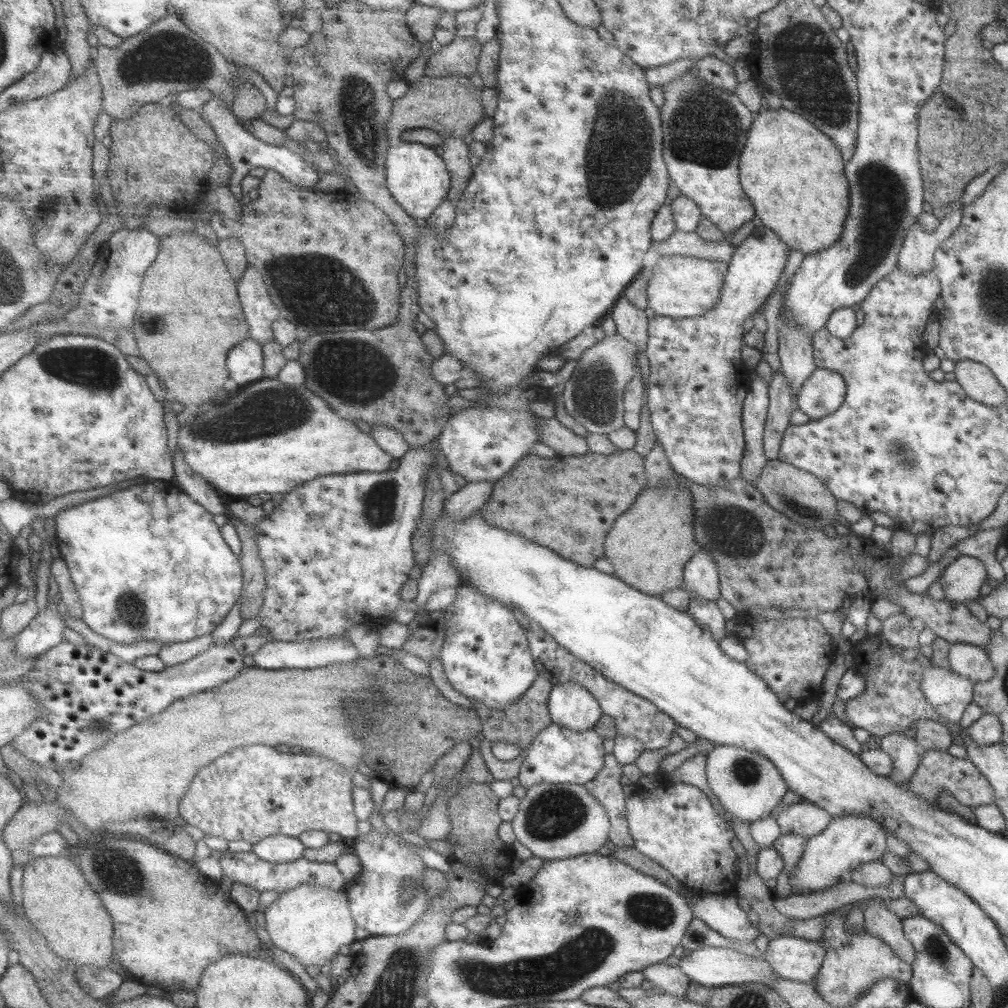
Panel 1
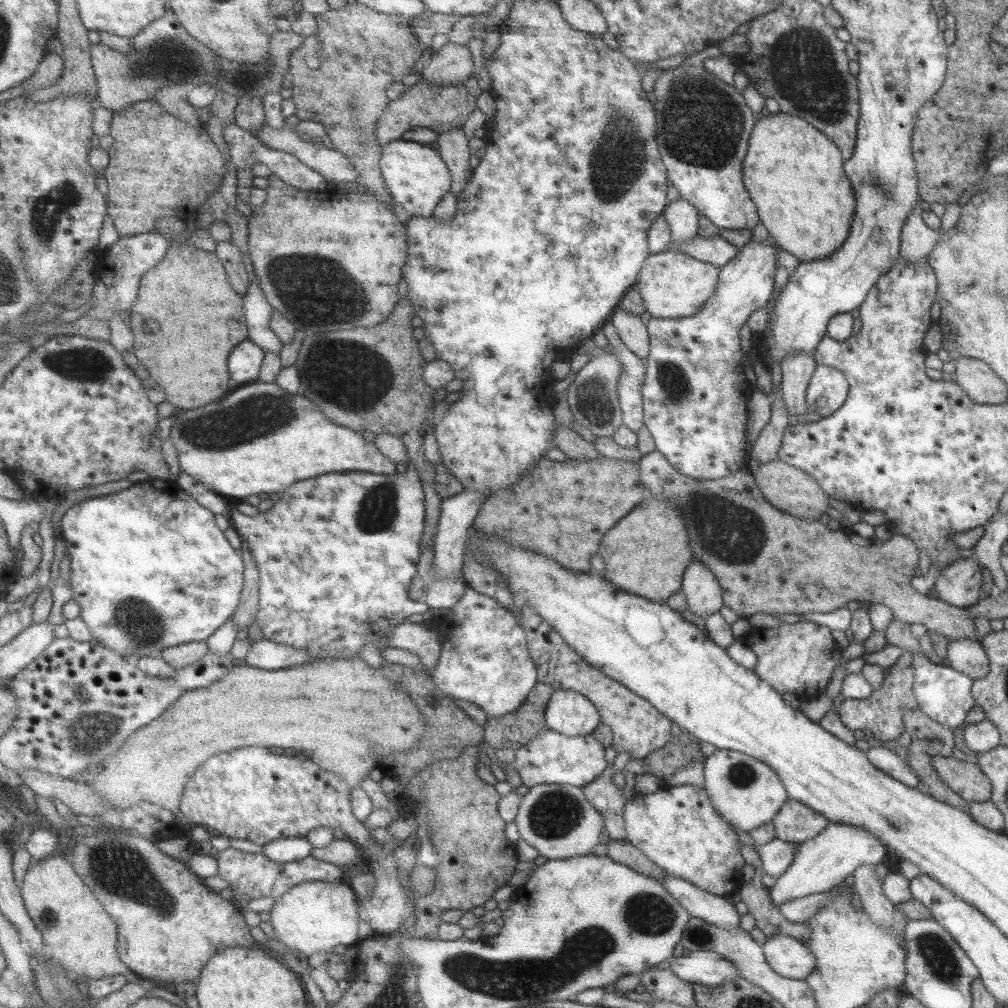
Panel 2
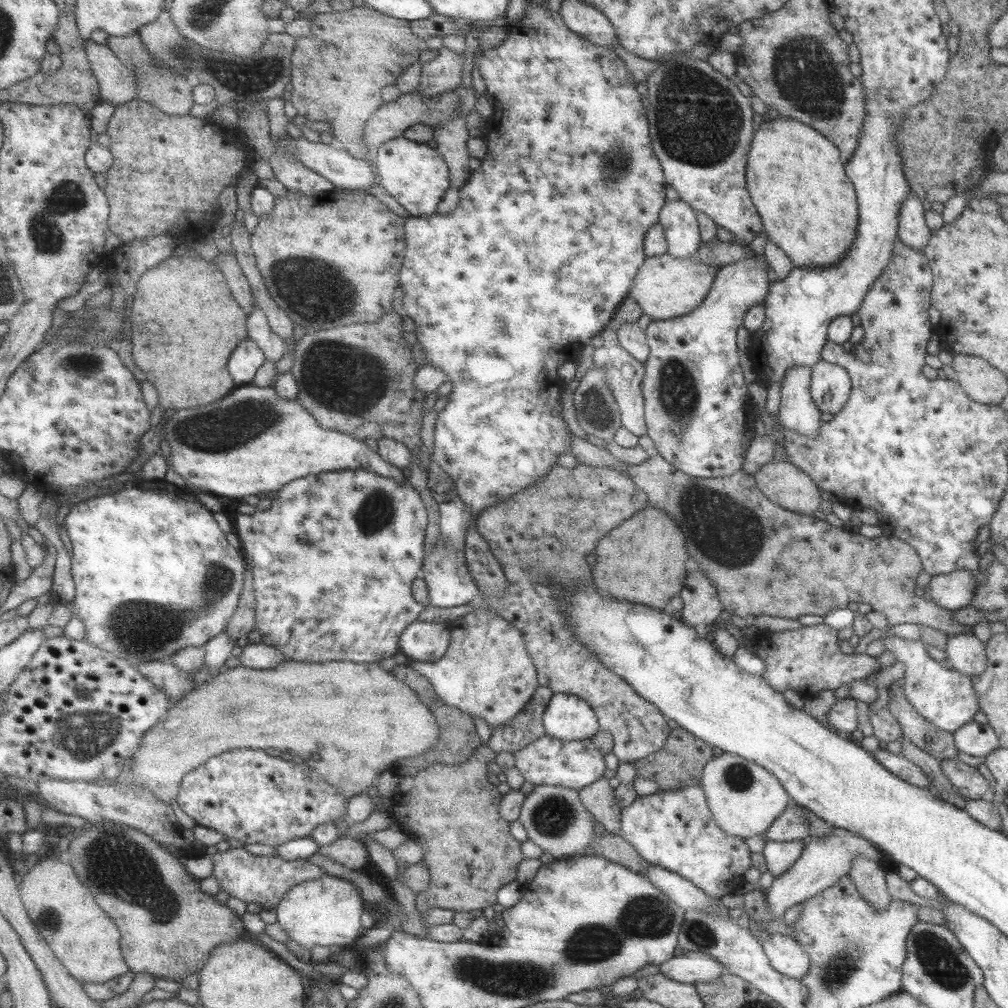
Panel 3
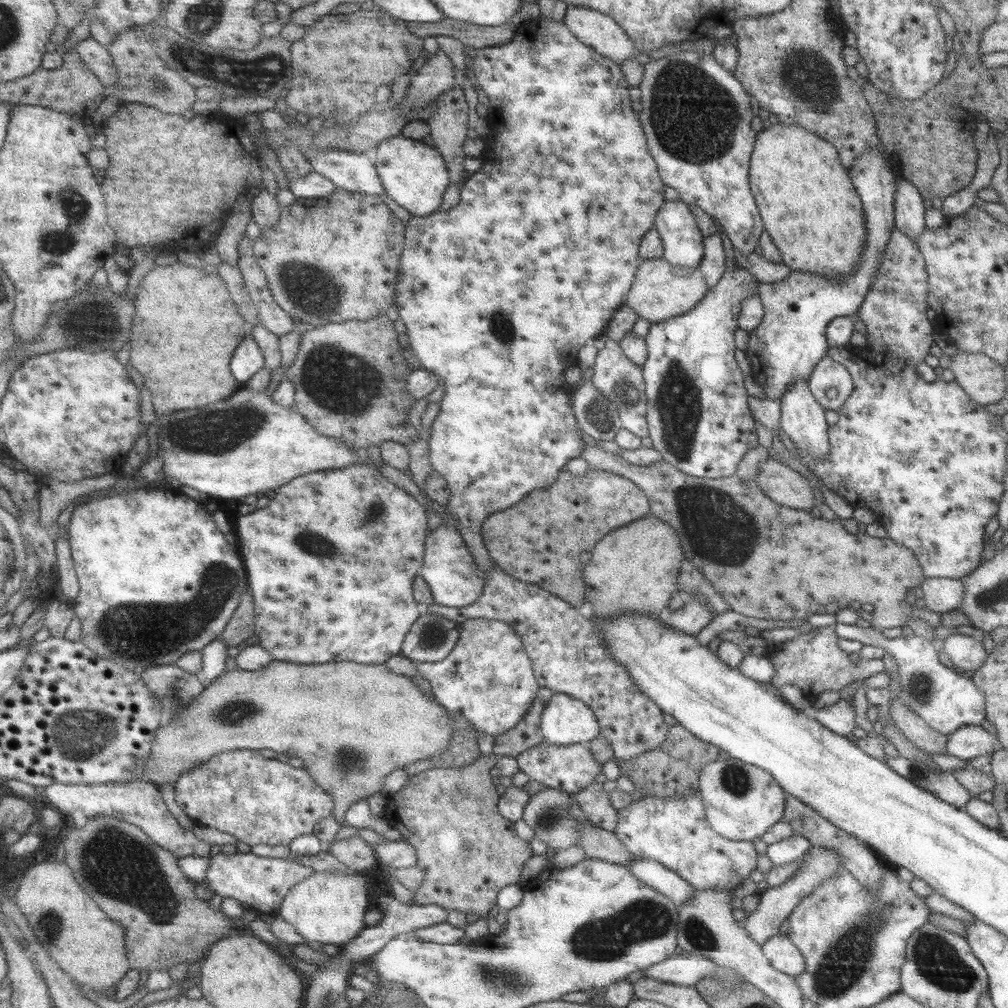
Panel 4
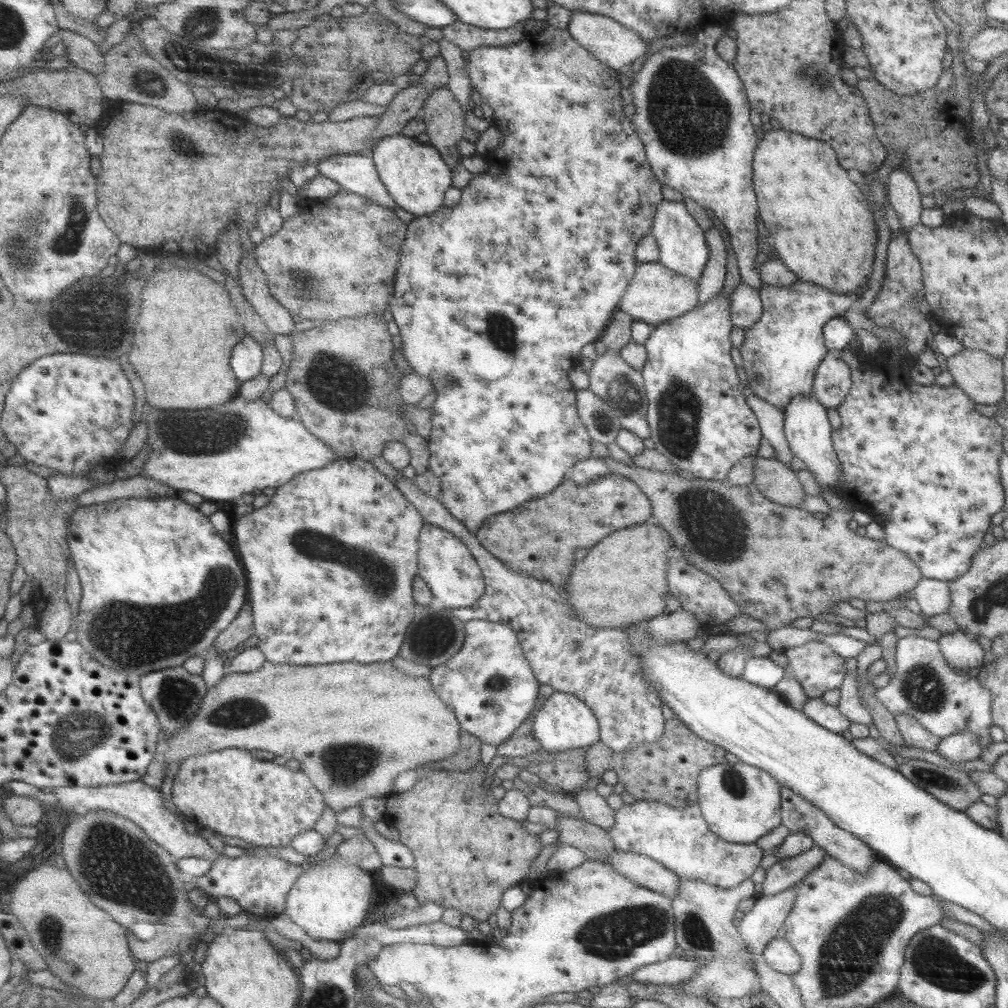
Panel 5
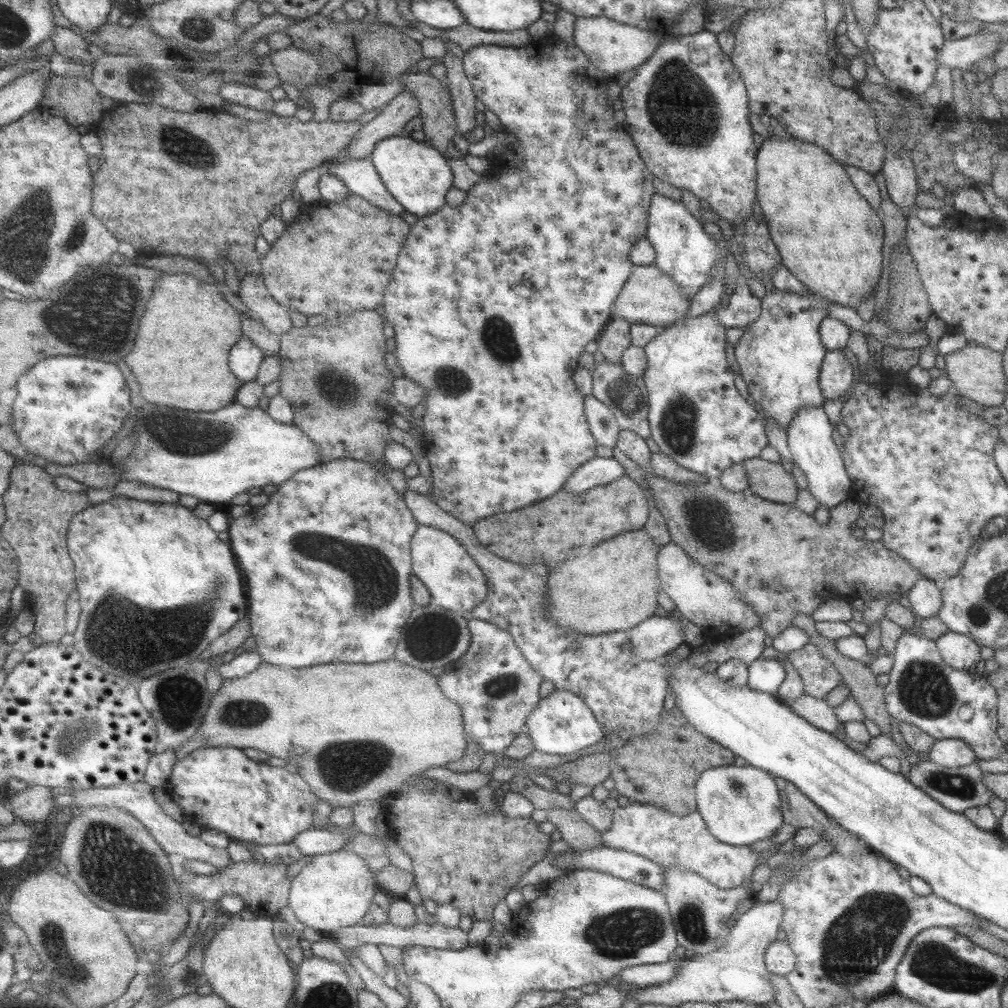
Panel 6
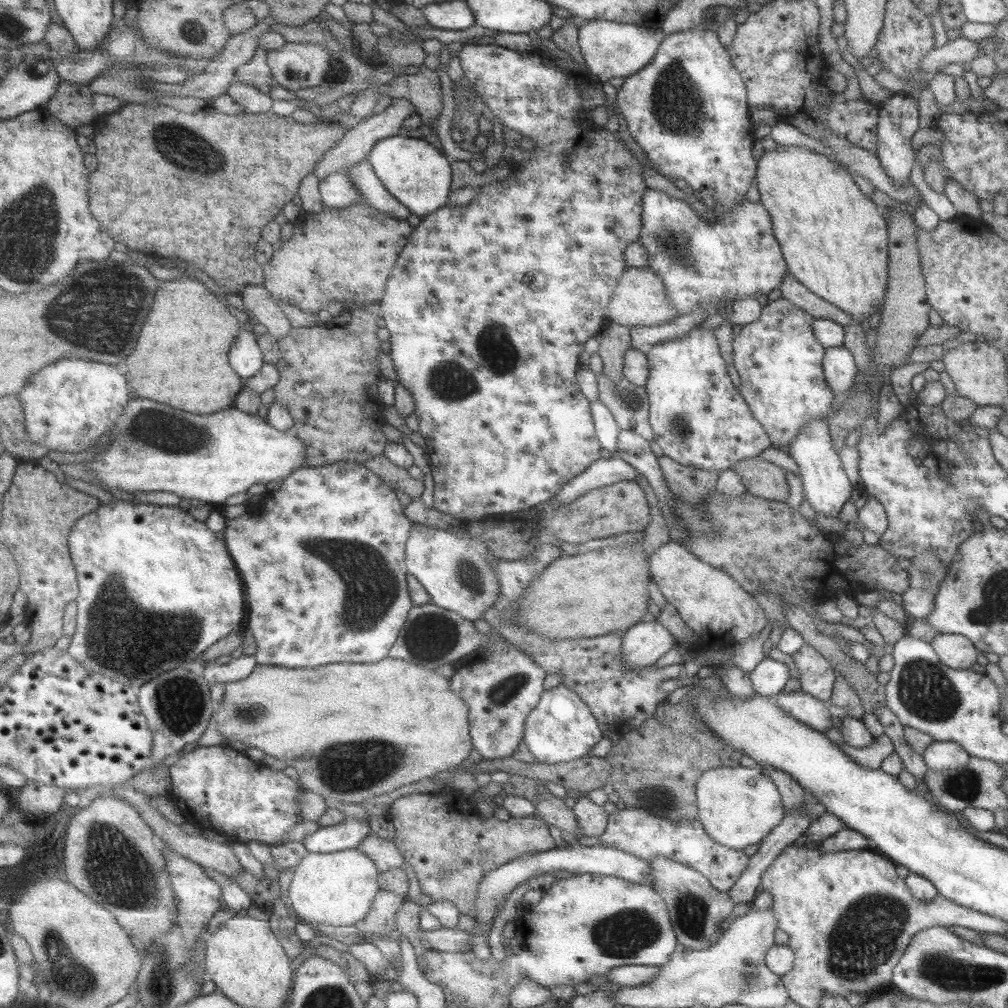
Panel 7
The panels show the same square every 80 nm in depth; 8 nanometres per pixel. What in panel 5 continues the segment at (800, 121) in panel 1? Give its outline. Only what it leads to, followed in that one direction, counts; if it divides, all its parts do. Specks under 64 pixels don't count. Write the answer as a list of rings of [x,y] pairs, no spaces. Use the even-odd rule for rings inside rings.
[[[771,128],[757,141],[751,180],[775,256],[807,283],[860,296],[871,274],[876,225],[864,194],[839,166],[831,145]]]

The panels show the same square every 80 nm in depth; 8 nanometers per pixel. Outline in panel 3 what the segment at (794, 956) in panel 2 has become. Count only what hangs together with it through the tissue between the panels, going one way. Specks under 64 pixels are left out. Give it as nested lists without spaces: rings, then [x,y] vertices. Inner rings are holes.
[[[767,935],[761,940],[769,965],[785,977],[799,980],[809,969],[809,956],[789,936]]]

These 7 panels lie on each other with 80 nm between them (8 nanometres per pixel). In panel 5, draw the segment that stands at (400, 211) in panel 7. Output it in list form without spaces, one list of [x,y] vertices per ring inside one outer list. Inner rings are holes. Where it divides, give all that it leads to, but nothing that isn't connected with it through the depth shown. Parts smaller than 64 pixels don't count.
[[[334,154],[332,157],[321,159],[317,165],[321,175],[341,183],[342,188],[346,191],[362,194],[363,196],[370,198],[372,201],[392,209],[398,206],[395,199],[391,196],[389,189],[381,180],[374,157],[365,154]]]

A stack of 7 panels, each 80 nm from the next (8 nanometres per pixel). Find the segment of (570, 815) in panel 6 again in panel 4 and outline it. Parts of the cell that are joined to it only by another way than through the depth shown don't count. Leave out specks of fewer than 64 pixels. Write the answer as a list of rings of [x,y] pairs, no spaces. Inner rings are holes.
[[[580,823],[577,846],[584,850],[587,858],[603,859],[619,866],[628,866],[633,857],[614,832],[588,825],[584,827],[582,823]]]

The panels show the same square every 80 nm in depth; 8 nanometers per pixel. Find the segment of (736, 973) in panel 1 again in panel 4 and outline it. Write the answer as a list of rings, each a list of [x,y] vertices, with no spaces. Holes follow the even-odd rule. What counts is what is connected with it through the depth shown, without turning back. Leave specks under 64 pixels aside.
[[[682,953],[643,970],[641,978],[693,987],[699,980],[711,977],[715,968],[705,956]]]

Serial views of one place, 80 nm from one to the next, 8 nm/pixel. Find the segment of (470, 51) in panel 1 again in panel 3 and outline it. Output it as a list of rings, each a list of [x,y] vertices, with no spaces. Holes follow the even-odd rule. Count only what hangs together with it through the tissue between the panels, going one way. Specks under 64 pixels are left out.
[[[441,47],[433,60],[422,64],[420,93],[435,96],[442,92],[455,91],[463,84],[465,56],[451,48]]]

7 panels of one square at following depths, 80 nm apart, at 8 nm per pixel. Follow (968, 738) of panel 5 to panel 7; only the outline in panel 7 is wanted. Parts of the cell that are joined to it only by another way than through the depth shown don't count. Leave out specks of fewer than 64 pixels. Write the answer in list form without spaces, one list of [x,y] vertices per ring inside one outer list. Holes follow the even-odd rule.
[[[932,741],[921,756],[927,768],[934,771],[965,766],[970,757],[957,743],[943,741]]]

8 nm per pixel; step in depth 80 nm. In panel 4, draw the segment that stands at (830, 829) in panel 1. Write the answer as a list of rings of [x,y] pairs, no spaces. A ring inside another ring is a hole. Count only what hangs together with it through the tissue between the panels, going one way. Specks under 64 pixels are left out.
[[[811,845],[806,853],[802,856],[802,863],[797,867],[797,870],[786,878],[781,884],[772,886],[760,891],[760,899],[757,908],[749,913],[749,916],[744,919],[743,930],[753,942],[761,946],[771,936],[778,934],[780,924],[788,918],[790,912],[796,907],[798,902],[801,902],[806,896],[809,896],[813,889],[826,878],[840,868],[840,858],[833,849],[824,846]]]

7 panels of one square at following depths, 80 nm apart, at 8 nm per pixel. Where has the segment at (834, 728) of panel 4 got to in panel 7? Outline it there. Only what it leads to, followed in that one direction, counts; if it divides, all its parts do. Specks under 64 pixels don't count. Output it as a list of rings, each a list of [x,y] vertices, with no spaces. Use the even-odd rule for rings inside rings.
[[[800,688],[789,693],[781,691],[772,699],[779,708],[812,729],[823,732],[831,727],[831,715],[827,711],[828,703],[805,694]]]

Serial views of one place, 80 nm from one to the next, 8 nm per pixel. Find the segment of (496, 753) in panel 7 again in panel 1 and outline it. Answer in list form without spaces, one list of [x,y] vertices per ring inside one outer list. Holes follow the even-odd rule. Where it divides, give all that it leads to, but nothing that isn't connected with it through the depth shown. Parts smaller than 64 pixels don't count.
[[[459,587],[457,601],[444,611],[446,616],[446,643],[442,650],[442,661],[451,684],[466,697],[482,700],[492,709],[506,707],[533,686],[539,675],[539,667],[533,656],[527,628],[519,622],[517,614],[495,599],[489,599],[473,587]]]

